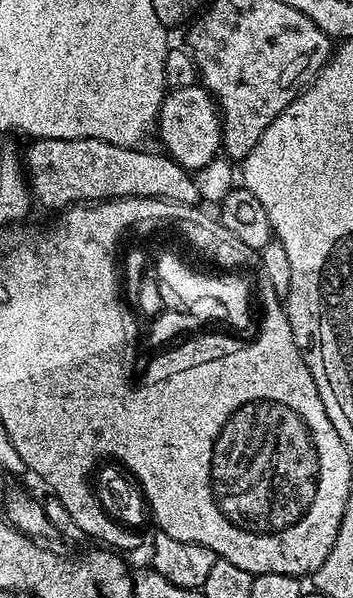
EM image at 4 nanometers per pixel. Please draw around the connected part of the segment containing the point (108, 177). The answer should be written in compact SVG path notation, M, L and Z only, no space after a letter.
M41 137L31 142L32 146L25 151L24 157L22 153L22 169L26 174L29 190L37 202L40 201L48 209L56 209L52 211L63 211L73 205L81 203L99 203L101 201L114 201L117 197L161 197L163 201L177 201L180 205L195 206L201 200L200 192L196 186L195 176L189 170L182 168L173 157L165 155L163 152L147 153L144 147L129 147L127 145L115 145L114 143L106 143L98 139L46 139Z

